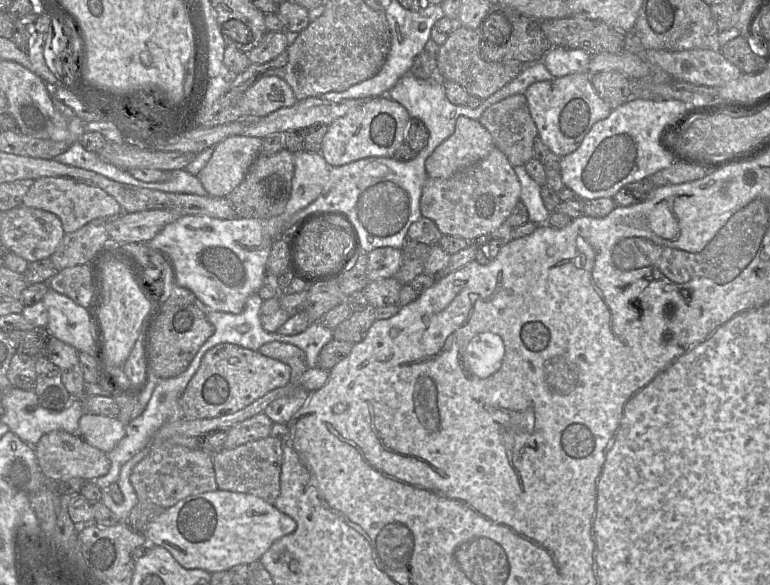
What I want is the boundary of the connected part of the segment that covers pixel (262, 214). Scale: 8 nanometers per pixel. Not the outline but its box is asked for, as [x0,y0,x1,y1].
[225,148,294,219]

